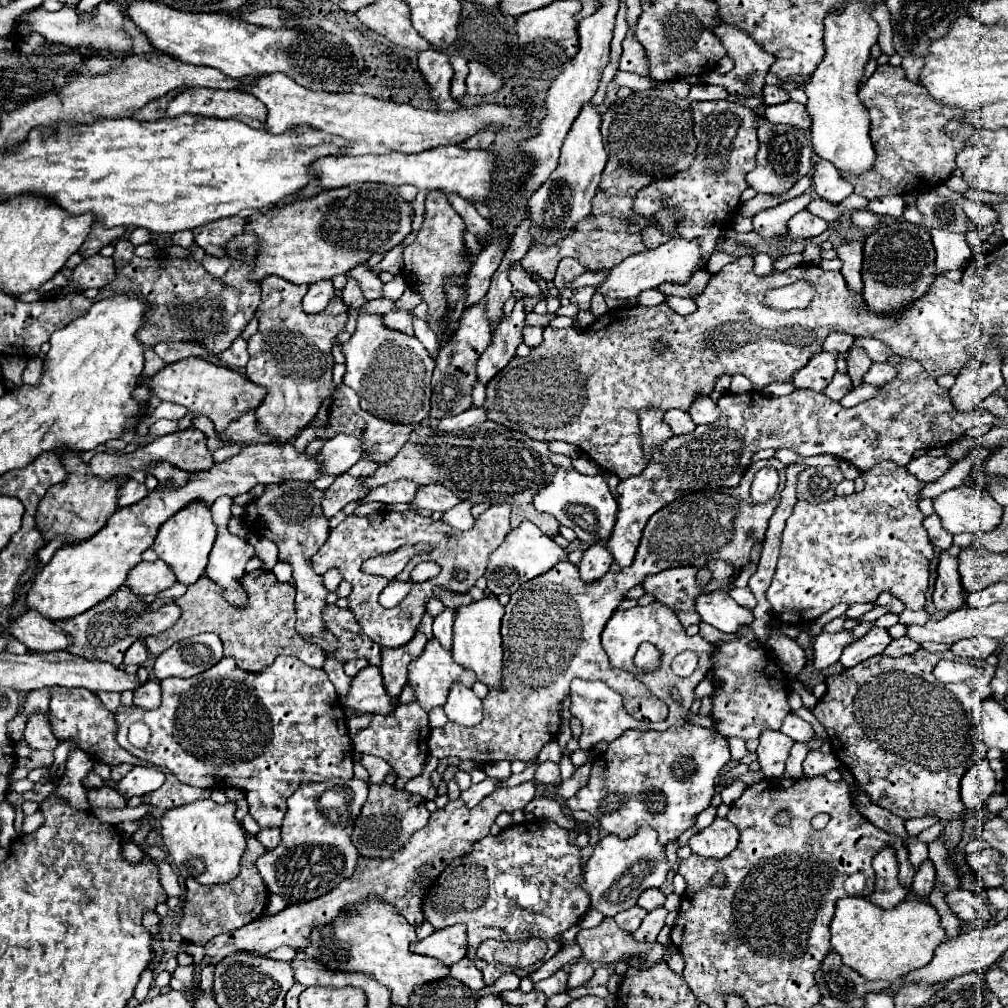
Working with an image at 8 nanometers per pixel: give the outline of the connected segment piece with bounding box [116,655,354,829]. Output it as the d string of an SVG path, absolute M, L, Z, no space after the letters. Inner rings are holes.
M280 655L272 665L260 673L248 673L236 665L232 657L224 657L212 669L188 677L188 679L164 679L162 681L162 705L158 709L146 711L136 709L118 709L118 743L156 767L166 767L176 775L180 783L192 787L214 789L218 785L234 787L246 793L250 815L256 823L266 827L280 827L288 811L286 799L300 787L300 783L322 783L328 779L352 779L354 763L350 757L350 737L346 731L344 707L338 699L334 685L328 681L324 669L314 669L304 665L296 657ZM132 721L144 721L150 731L150 743L144 749L134 747L128 741L128 727Z

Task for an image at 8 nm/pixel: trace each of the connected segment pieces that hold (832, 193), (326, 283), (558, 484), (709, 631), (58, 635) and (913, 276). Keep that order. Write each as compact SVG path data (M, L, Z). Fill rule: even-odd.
M822 159L814 163L812 185L820 199L834 205L842 203L852 193L852 185L846 179L842 179L840 173L836 173L836 167L832 163Z
M322 279L322 281L308 285L308 293L304 295L304 301L302 301L304 311L306 313L320 313L334 295L336 295L336 289L330 279Z
M556 467L554 475L550 477L550 483L534 495L534 509L554 515L560 521L560 525L574 529L574 533L582 543L592 545L600 539L606 539L612 533L612 527L616 523L618 503L608 491L608 483L602 475L590 477L578 473L576 469L564 471L562 467Z
M700 623L700 635L702 635L704 639L708 639L712 645L718 645L718 643L732 641L732 635L720 633L716 627L710 627L710 625L706 625L706 623Z
M26 611L10 623L10 635L30 651L58 651L70 645L70 637L38 611Z
M902 217L882 219L880 227L864 243L862 281L864 299L872 311L900 311L914 299L920 299L934 281L934 245L930 233Z

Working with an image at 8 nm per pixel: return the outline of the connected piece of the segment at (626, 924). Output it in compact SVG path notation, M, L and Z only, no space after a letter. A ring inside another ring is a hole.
M634 905L634 907L630 907L628 911L622 911L622 913L618 913L616 917L614 917L614 921L624 929L624 931L628 931L628 933L634 933L638 927L640 927L640 923L642 923L642 919L646 917L646 909L642 909L642 907L638 907L638 905Z

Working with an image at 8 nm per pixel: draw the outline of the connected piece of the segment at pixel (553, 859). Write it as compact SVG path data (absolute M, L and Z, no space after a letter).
M536 819L536 821L526 821L526 823L520 823L520 825L508 827L508 829L500 831L498 835L488 835L488 837L480 839L480 841L474 845L472 853L468 853L468 855L464 855L464 857L452 861L452 865L448 865L448 869L438 877L436 885L428 891L428 897L426 897L426 903L424 903L424 915L426 915L426 921L432 923L434 929L442 929L442 927L454 925L454 923L466 923L466 925L468 925L468 957L470 957L470 959L478 965L478 969L482 971L484 983L486 983L486 985L492 985L496 979L500 979L500 977L504 975L506 969L504 969L502 965L498 965L498 967L488 965L488 963L484 963L484 961L480 961L480 959L476 957L476 949L480 947L482 941L486 941L486 939L496 939L496 941L516 941L516 939L538 937L538 939L544 939L546 945L548 945L548 953L546 953L546 957L544 957L544 961L546 961L546 959L554 957L554 955L560 951L560 947L562 947L562 933L564 933L566 929L574 927L574 925L582 919L582 915L588 911L588 907L590 907L590 897L588 897L588 893L580 887L582 881L584 881L582 869L580 869L580 849L576 849L576 845L570 843L570 841L576 839L576 835L578 835L578 833L572 833L572 831L566 831L566 829L558 827L554 821L540 821L540 819Z

